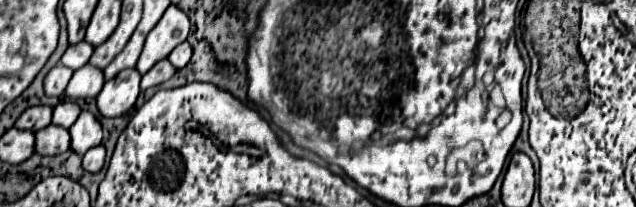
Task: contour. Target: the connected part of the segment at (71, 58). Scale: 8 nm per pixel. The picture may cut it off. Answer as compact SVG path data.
M80 42L80 44L68 46L68 50L62 56L62 64L68 66L70 70L78 70L84 64L88 64L92 52L94 52L94 46L90 46L88 42Z

